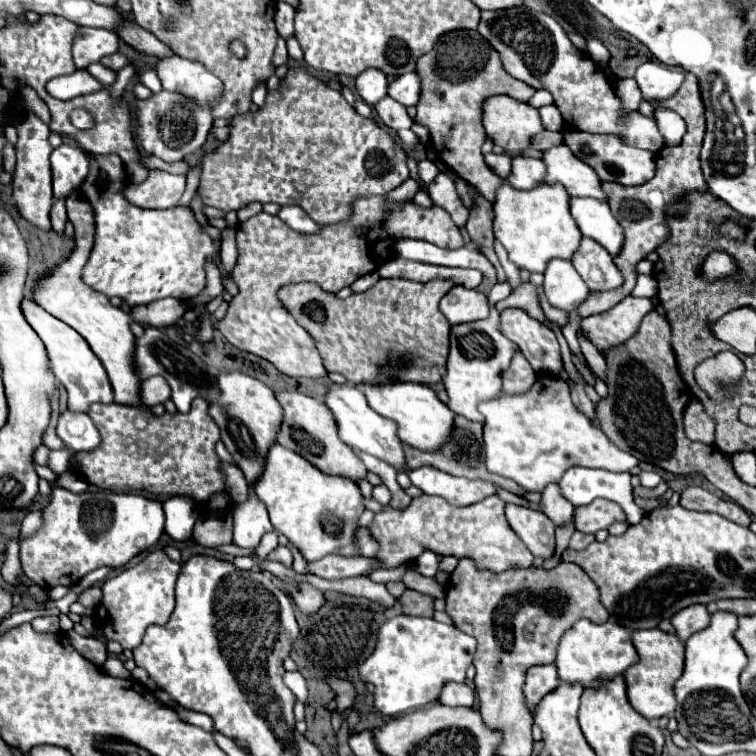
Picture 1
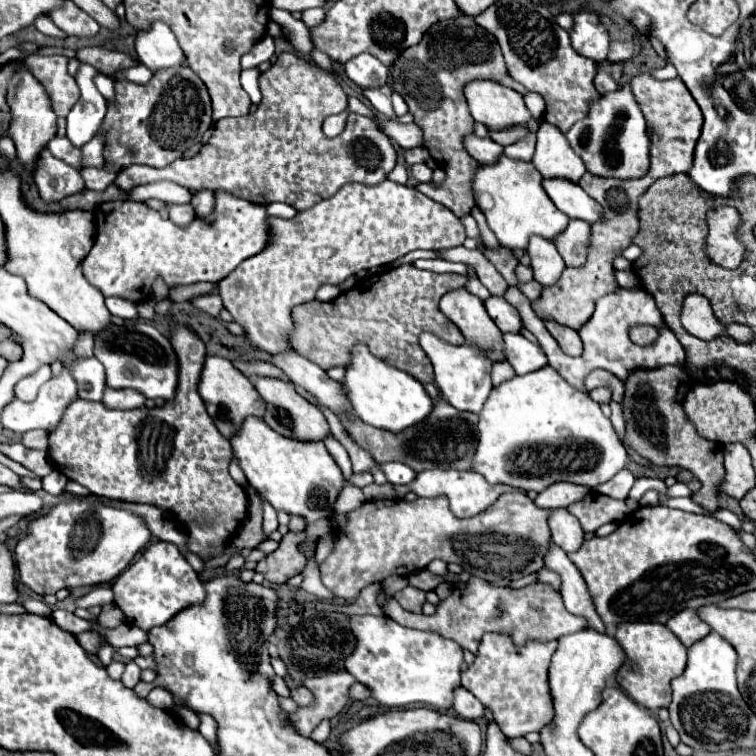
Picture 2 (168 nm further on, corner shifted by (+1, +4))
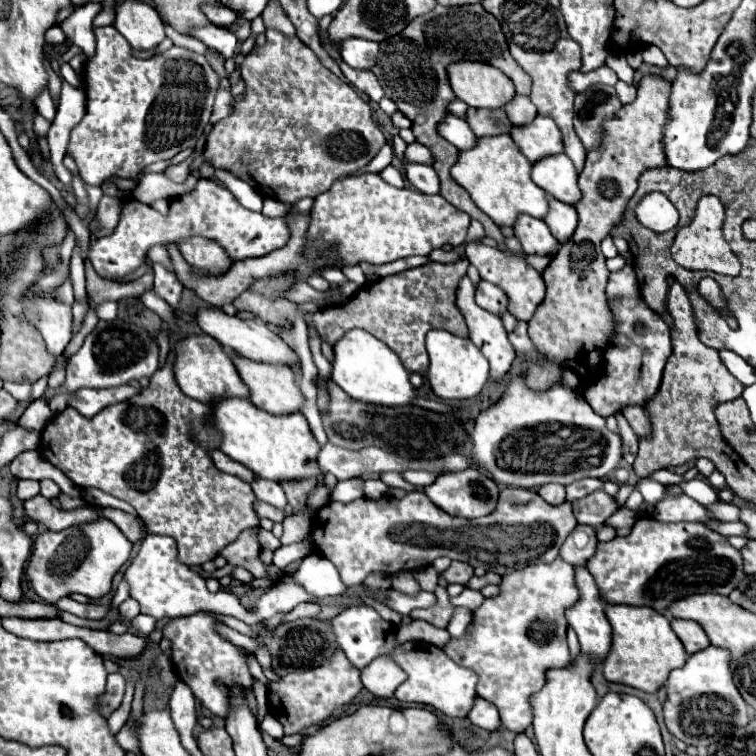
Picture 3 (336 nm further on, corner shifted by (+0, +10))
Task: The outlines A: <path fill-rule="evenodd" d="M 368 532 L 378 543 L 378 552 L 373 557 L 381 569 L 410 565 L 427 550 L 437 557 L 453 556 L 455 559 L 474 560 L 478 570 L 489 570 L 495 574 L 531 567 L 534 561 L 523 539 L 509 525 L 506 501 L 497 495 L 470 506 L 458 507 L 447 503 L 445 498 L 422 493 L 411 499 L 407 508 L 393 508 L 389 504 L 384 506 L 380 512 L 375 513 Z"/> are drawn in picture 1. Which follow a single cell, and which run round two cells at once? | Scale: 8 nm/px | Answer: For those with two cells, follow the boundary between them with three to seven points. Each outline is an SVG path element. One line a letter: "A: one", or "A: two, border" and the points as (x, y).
A: one

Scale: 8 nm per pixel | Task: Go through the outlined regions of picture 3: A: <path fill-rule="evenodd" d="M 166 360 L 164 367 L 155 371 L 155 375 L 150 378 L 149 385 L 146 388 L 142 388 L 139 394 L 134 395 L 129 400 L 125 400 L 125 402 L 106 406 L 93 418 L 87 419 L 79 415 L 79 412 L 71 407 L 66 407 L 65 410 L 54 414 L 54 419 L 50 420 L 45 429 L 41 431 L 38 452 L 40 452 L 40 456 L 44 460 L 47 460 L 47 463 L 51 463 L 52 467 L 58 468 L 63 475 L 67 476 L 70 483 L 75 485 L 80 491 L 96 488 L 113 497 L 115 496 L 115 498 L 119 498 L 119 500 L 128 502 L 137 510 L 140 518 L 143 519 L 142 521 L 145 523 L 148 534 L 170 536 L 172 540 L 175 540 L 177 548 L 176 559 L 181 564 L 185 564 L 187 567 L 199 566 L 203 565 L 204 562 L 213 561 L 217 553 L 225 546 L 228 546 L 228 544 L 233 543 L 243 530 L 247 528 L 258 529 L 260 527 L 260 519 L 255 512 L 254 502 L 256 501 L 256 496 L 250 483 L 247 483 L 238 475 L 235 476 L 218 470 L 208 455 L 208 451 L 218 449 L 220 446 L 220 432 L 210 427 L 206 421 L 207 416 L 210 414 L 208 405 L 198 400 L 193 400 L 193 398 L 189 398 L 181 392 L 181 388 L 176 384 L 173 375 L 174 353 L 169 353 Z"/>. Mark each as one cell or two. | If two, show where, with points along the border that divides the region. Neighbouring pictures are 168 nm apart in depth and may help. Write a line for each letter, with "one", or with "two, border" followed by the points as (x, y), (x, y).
A: one

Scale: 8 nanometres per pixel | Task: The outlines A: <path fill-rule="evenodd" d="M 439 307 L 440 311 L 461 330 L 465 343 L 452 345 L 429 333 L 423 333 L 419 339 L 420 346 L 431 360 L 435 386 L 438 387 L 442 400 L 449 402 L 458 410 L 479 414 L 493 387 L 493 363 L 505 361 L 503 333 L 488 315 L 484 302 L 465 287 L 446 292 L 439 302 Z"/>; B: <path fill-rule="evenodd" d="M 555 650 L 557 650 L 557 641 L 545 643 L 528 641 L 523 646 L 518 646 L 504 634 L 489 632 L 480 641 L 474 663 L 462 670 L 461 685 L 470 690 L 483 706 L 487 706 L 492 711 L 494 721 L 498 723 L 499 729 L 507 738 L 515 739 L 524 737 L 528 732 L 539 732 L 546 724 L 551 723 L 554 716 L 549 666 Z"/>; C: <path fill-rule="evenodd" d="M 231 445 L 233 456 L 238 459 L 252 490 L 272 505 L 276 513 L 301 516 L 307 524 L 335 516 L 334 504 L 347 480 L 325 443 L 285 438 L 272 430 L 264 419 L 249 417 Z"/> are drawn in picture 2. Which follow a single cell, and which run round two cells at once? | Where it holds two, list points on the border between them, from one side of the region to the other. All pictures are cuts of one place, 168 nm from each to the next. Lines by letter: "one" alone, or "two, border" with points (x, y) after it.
A: two, border (465, 341), (473, 342), (479, 346), (493, 362)
B: one
C: one

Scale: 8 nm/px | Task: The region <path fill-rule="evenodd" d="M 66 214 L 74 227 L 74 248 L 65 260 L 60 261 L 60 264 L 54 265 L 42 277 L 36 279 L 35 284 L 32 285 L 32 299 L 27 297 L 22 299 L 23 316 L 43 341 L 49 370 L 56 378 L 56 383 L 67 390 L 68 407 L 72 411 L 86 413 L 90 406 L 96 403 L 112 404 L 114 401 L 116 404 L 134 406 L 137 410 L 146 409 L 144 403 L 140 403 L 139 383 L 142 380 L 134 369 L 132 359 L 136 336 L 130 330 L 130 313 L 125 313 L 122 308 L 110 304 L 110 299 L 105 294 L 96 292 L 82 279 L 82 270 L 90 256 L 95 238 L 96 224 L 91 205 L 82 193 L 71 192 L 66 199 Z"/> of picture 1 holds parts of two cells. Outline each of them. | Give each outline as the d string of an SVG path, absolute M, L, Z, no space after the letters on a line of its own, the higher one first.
M71 192L66 199L66 214L74 227L74 248L65 260L36 279L32 285L32 301L53 317L71 326L72 330L77 331L84 341L87 341L91 351L97 355L107 372L116 404L134 406L137 410L146 409L144 403L140 403L139 383L142 380L134 369L132 359L136 336L130 330L130 313L125 313L122 308L110 304L110 299L105 294L96 292L82 279L82 270L90 256L95 238L96 224L91 205L82 193Z
M24 297L21 302L21 310L27 324L35 330L45 345L49 370L56 378L56 383L67 390L68 407L72 411L86 413L90 406L96 403L112 404L114 402L113 387L111 387L103 364L97 355L93 354L87 341L84 341L77 331L72 330L71 326L53 317L32 299Z

